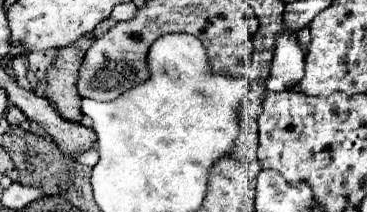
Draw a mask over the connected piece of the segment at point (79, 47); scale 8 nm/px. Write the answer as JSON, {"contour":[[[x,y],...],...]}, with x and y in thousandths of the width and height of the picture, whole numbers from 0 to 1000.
{"contour":[[[234,160],[213,179],[196,217],[163,226],[125,358],[125,453],[147,481],[158,538],[180,566],[213,575],[218,557],[218,443],[207,434],[207,368],[223,274],[245,208],[256,198],[256,160]]]}

